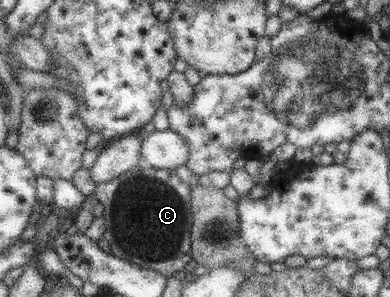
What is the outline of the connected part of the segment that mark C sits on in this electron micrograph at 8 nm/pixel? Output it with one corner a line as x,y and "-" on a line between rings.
131,169
107,183
95,184
94,197
103,205
102,218
105,229
103,239
107,241
114,257
123,261
129,261
142,269
149,269
164,275
175,275
191,259
190,251
190,187
183,183
174,170
155,169

